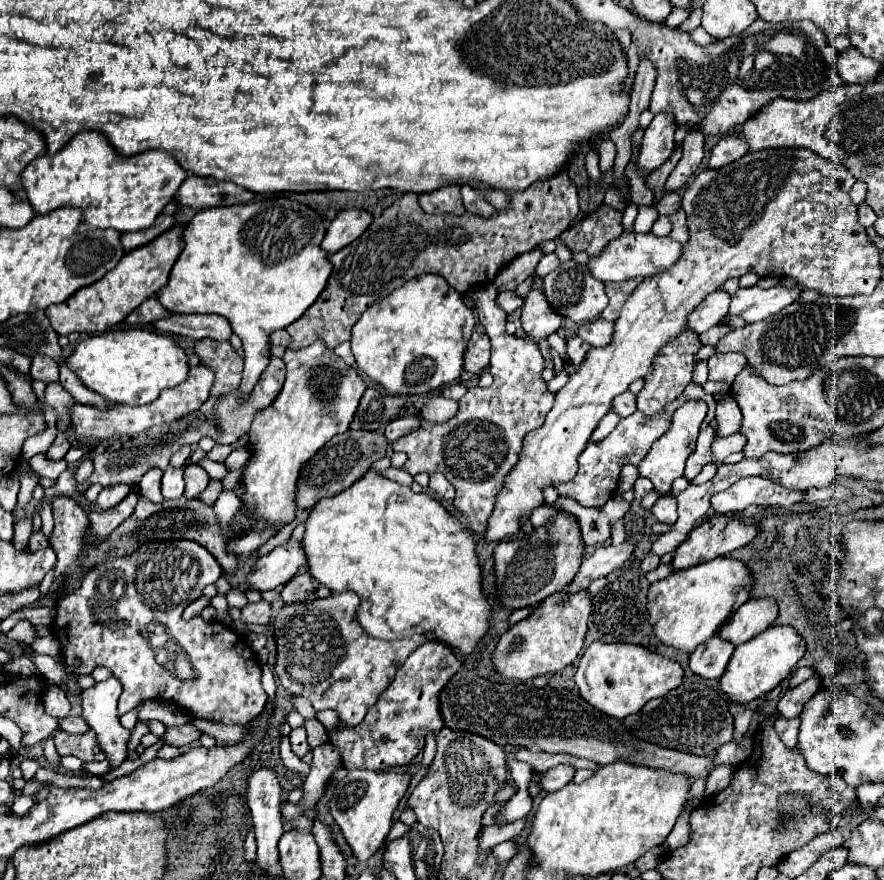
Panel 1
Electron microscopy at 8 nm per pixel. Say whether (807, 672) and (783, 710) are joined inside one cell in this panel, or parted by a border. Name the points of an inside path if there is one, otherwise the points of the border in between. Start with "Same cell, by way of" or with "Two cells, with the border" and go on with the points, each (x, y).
Two cells, with the border (790, 689), (792, 690), (793, 688), (796, 688), (797, 686), (799, 686), (799, 684), (806, 682), (809, 678), (811, 678), (811, 676), (816, 674)

